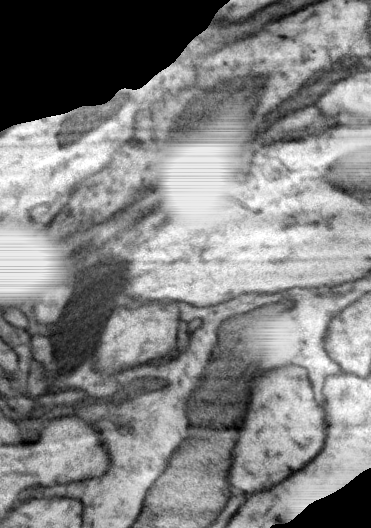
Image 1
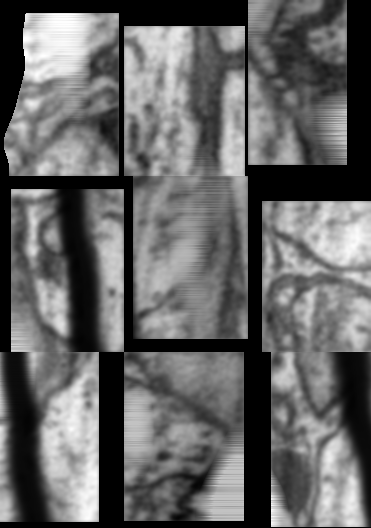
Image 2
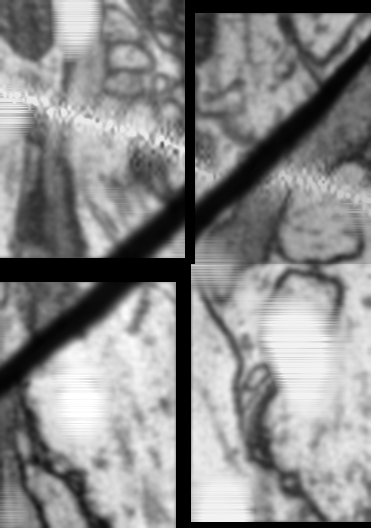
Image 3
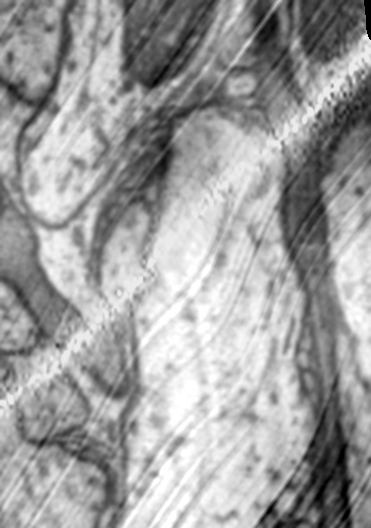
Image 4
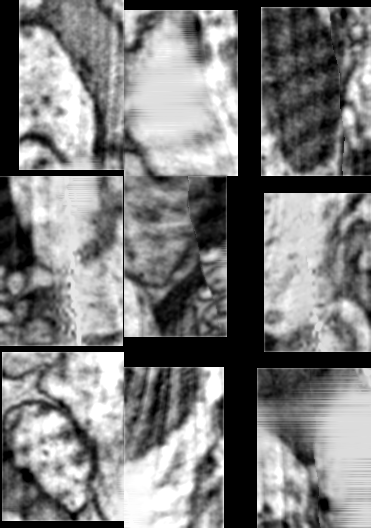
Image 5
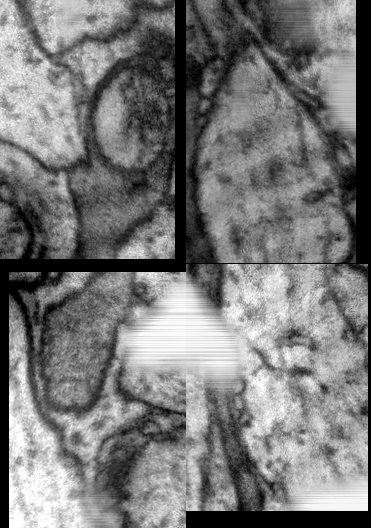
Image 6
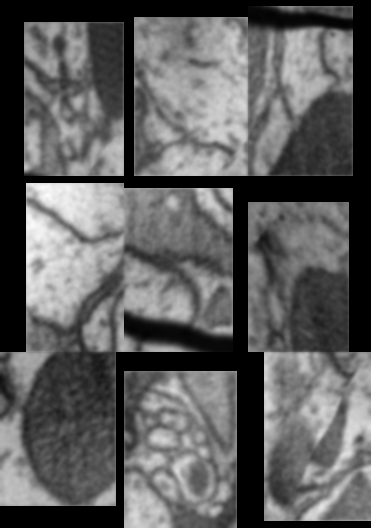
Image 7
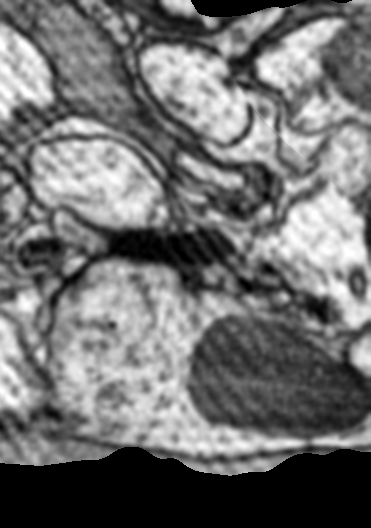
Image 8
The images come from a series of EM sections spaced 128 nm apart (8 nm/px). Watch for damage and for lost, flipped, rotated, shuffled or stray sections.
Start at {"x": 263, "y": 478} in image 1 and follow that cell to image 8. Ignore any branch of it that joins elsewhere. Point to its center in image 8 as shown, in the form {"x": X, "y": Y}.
{"x": 198, "y": 89}

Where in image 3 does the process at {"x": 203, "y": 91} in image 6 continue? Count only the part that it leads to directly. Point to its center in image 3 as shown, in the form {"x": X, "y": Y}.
{"x": 126, "y": 56}

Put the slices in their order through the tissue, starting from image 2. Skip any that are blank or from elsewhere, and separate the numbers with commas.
2, 6, 4, 3, 1, 5, 7, 8

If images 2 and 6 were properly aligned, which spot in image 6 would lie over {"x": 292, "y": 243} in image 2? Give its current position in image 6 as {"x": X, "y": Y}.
{"x": 163, "y": 21}

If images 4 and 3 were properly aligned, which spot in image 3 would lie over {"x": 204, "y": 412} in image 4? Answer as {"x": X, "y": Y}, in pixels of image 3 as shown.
{"x": 144, "y": 371}

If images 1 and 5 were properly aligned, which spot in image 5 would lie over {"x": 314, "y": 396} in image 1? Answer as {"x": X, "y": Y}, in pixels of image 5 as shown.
{"x": 59, "y": 407}

